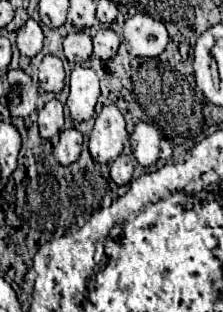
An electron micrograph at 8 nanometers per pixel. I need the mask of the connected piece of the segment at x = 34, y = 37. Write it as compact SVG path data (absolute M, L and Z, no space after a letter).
M28 19L16 37L16 45L20 49L22 55L26 57L34 57L42 51L42 29L34 19Z

